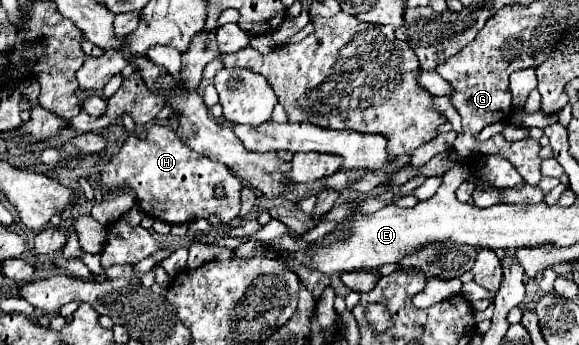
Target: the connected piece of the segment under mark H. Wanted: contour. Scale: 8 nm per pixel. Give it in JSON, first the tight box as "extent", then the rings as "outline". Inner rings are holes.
{"extent":[101,125,241,225],"outline":[[[151,125],[147,139],[137,139],[131,135],[121,147],[119,155],[105,165],[101,183],[105,183],[109,189],[131,189],[137,195],[137,205],[143,213],[169,225],[191,223],[201,217],[207,219],[209,215],[217,215],[221,221],[229,223],[241,209],[241,183],[231,169],[203,157],[201,153],[195,153],[175,135],[171,127],[165,125]],[[219,185],[225,189],[223,199],[215,199],[215,189]]]}

